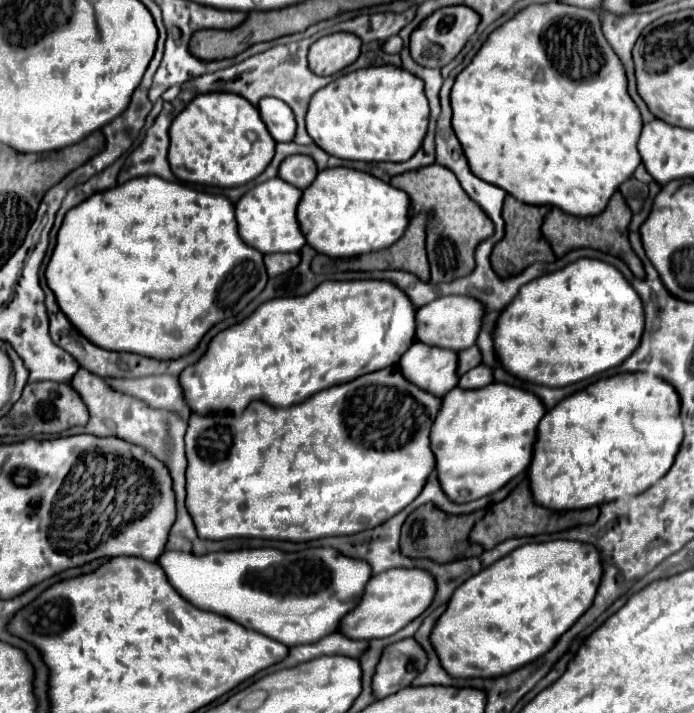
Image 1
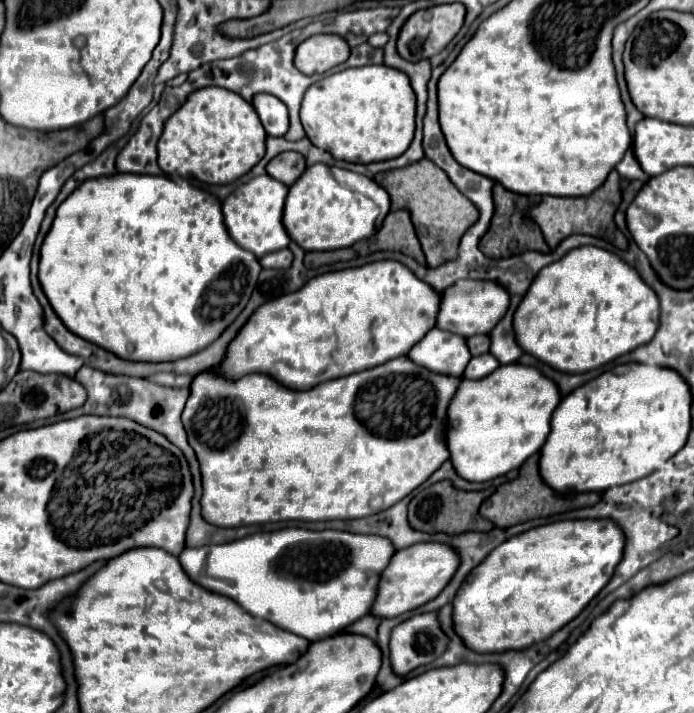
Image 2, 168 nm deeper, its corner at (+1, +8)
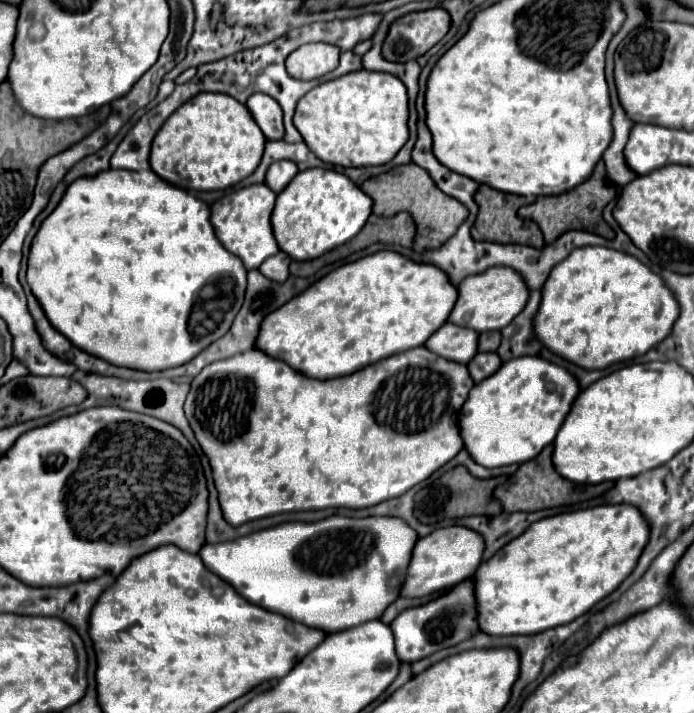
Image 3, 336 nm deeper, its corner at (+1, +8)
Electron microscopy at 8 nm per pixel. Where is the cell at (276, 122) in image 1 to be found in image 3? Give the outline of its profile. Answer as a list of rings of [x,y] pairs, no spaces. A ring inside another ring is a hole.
[[[255,94],[247,100],[247,108],[267,140],[283,138],[283,110],[279,108],[275,98],[267,94]]]

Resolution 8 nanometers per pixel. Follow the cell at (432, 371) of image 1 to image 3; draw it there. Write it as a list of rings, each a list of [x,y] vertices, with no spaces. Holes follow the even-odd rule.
[[[445,322],[443,328],[439,328],[431,340],[427,340],[425,348],[443,356],[445,360],[467,364],[477,354],[477,338],[479,334],[471,332],[471,328],[459,328]]]

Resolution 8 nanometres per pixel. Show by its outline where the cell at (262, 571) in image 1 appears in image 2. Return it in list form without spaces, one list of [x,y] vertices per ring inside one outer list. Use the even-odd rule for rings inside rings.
[[[283,528],[275,532],[251,534],[227,544],[185,548],[179,560],[183,560],[183,568],[187,568],[191,580],[199,580],[203,588],[223,592],[223,596],[239,600],[239,604],[243,604],[247,612],[271,620],[273,624],[279,624],[279,628],[287,628],[289,632],[295,632],[315,642],[331,634],[337,634],[339,630],[351,626],[355,620],[369,614],[373,600],[377,596],[381,572],[387,568],[393,554],[393,542],[375,534],[351,534],[343,530],[313,532],[305,528]]]

